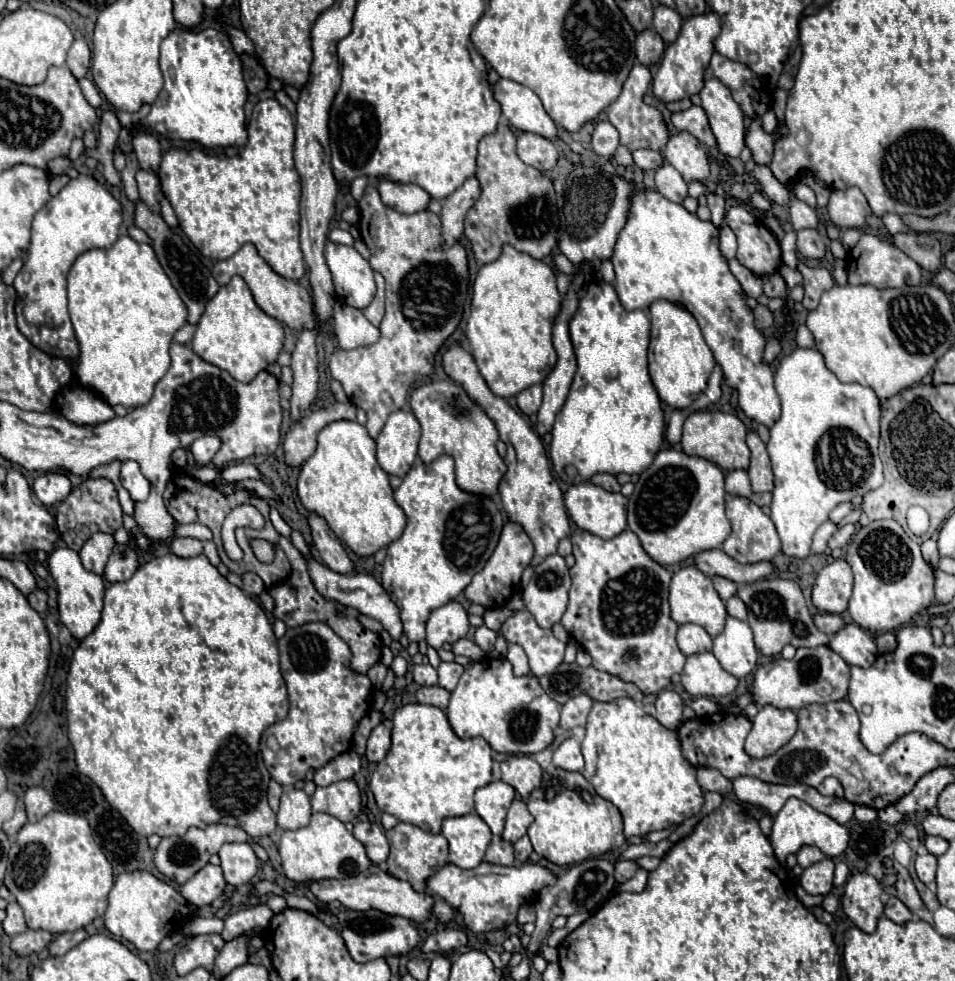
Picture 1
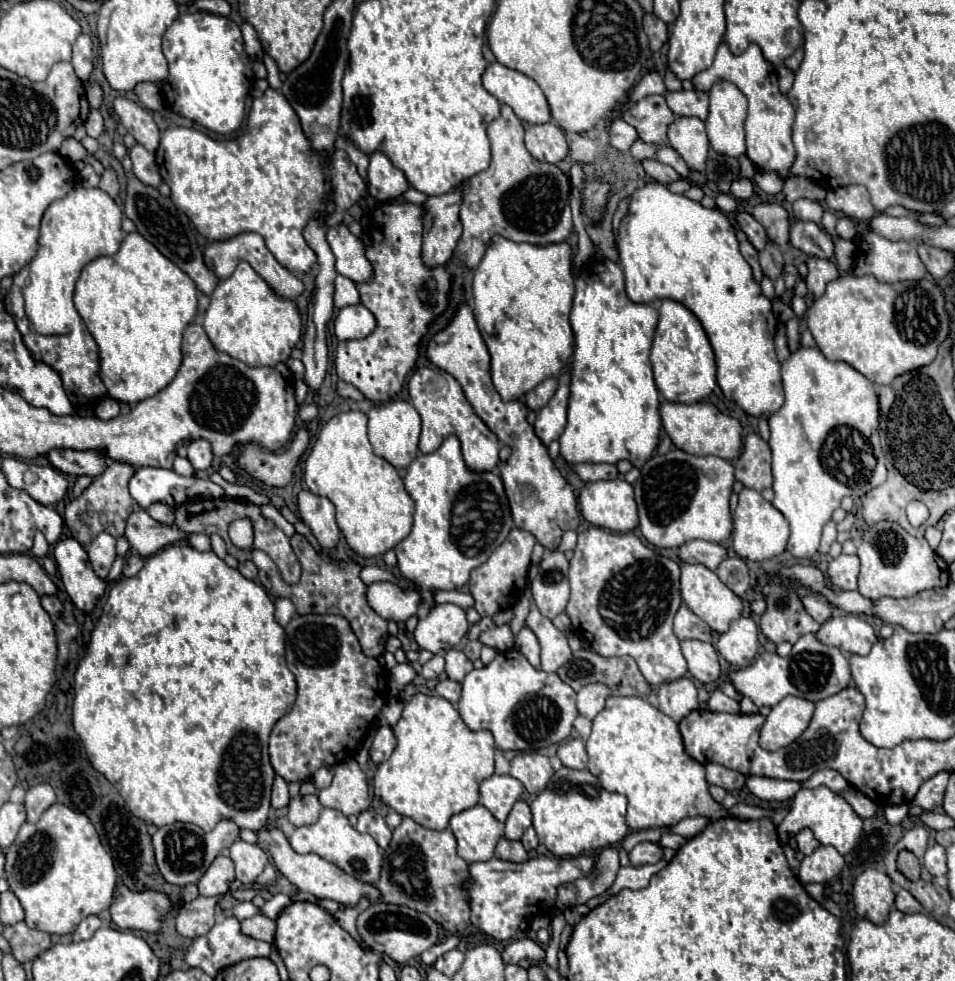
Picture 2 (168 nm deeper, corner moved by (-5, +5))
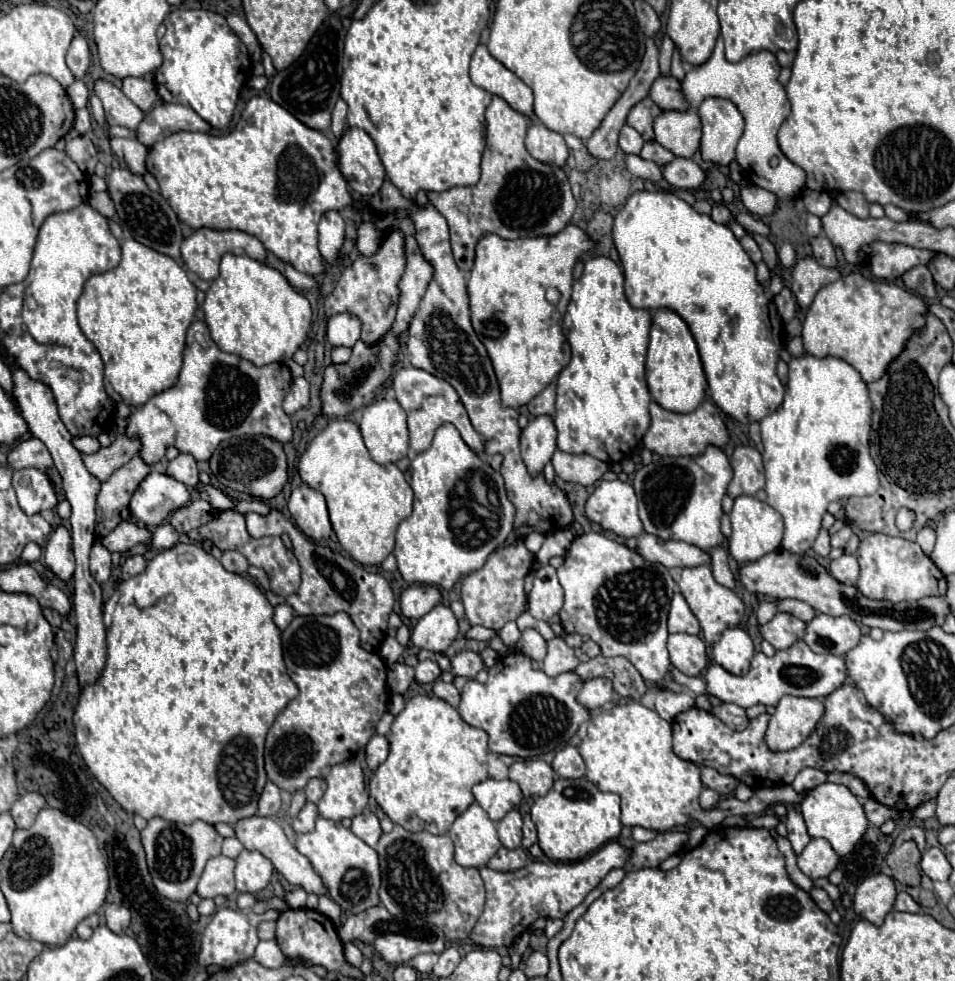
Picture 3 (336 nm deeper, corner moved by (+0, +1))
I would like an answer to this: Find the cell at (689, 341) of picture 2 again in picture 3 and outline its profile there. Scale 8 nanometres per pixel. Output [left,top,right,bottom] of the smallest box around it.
[647,309,707,413]

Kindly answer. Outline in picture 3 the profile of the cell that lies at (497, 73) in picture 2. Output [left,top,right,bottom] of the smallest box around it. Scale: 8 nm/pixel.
[471,45,533,117]

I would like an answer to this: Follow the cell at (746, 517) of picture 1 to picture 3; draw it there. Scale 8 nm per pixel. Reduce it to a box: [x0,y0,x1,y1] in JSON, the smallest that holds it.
[729,495,783,563]

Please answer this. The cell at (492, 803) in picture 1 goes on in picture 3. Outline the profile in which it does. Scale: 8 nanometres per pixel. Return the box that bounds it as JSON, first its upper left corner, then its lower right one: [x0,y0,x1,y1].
[473,779,521,821]

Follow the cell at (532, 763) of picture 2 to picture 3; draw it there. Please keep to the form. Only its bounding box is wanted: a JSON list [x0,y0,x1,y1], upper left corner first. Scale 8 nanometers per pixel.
[509,759,553,797]

